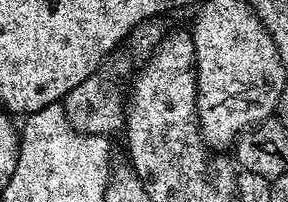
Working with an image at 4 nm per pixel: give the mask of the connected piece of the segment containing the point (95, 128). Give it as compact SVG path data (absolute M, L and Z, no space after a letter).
M157 18L143 20L137 27L127 33L126 39L115 50L113 56L105 60L96 69L94 75L90 75L82 83L74 87L63 99L64 110L71 126L82 134L94 134L96 136L113 136L112 133L120 132L126 125L126 91L125 85L128 78L133 76L140 67L156 53L157 47L166 36L166 29L160 25Z

